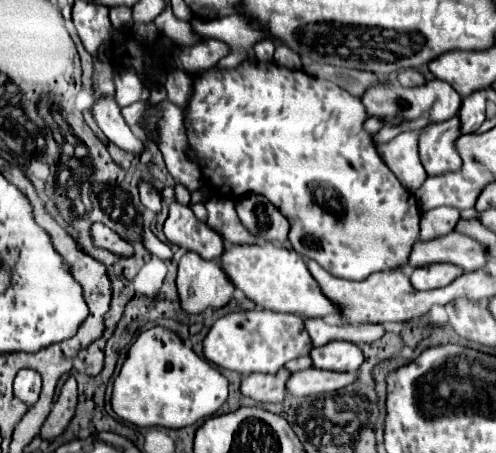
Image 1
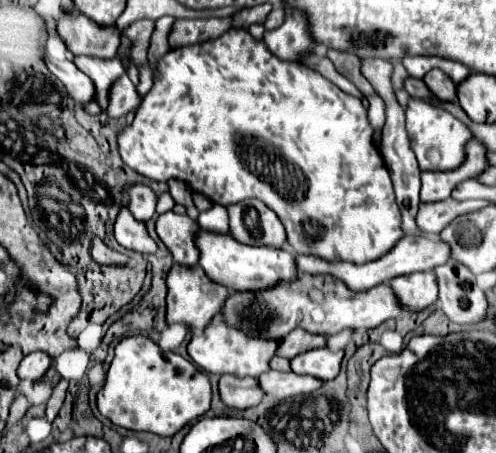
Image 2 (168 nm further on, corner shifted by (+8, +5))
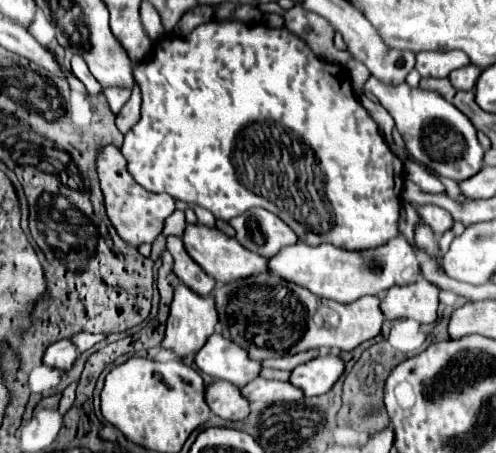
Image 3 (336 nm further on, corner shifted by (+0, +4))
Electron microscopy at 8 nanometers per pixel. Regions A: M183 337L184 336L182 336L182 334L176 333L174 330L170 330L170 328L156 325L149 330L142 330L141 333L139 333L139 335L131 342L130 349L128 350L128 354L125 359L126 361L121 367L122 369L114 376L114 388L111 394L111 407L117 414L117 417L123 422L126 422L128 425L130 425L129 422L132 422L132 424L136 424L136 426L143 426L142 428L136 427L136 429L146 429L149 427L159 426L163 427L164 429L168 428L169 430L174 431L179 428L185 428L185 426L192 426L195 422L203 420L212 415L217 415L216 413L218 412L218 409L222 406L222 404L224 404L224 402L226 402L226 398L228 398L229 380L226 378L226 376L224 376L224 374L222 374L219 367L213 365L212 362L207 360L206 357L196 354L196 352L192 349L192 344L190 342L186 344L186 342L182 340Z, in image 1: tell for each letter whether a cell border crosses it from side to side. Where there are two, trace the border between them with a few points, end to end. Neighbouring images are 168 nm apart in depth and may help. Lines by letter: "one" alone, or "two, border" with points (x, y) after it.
A: one

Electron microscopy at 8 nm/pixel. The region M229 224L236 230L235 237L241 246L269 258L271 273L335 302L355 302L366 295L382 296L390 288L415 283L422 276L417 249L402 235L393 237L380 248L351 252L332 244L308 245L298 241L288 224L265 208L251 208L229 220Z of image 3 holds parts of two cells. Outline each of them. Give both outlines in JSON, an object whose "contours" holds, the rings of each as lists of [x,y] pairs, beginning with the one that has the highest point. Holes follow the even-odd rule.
{"contours":[[[[251,208],[229,220],[229,224],[236,230],[235,237],[241,246],[265,258],[299,242],[288,224],[265,208]]],[[[402,235],[393,237],[380,248],[358,252],[332,244],[308,245],[299,241],[280,249],[276,256],[269,257],[268,268],[271,273],[302,286],[315,296],[350,303],[366,295],[382,296],[390,288],[415,283],[422,276],[417,254],[417,249]]]]}

